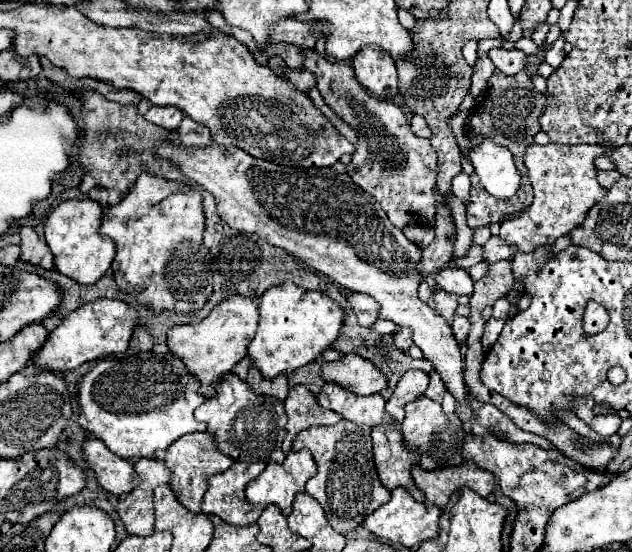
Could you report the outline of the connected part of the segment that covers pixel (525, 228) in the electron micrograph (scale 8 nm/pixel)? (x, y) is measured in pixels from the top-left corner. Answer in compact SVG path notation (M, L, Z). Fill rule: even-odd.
M530 144L524 152L524 164L528 168L528 178L530 184L534 188L534 202L532 206L520 214L514 220L506 220L500 224L500 238L512 246L516 246L518 252L534 252L536 248L544 246L544 244L554 244L556 238L566 236L570 230L574 230L576 226L580 226L584 222L586 212L592 208L592 204L596 204L598 200L602 200L606 196L606 188L602 188L596 182L596 166L594 166L594 158L602 156L606 150L600 146L592 146L592 144L576 144L576 146L564 146L564 144Z

